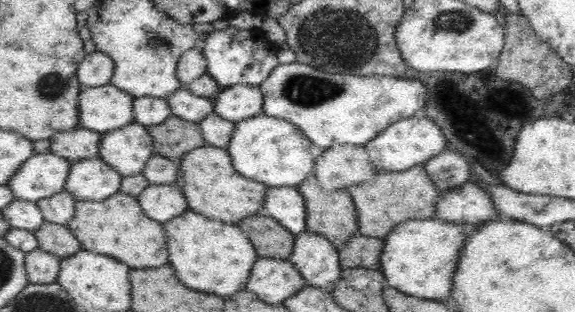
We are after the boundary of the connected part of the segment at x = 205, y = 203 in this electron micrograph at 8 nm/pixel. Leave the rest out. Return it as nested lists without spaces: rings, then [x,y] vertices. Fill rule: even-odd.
[[[205,145],[189,152],[178,165],[176,183],[184,190],[191,210],[232,225],[264,210],[270,186],[239,174],[227,147]]]

